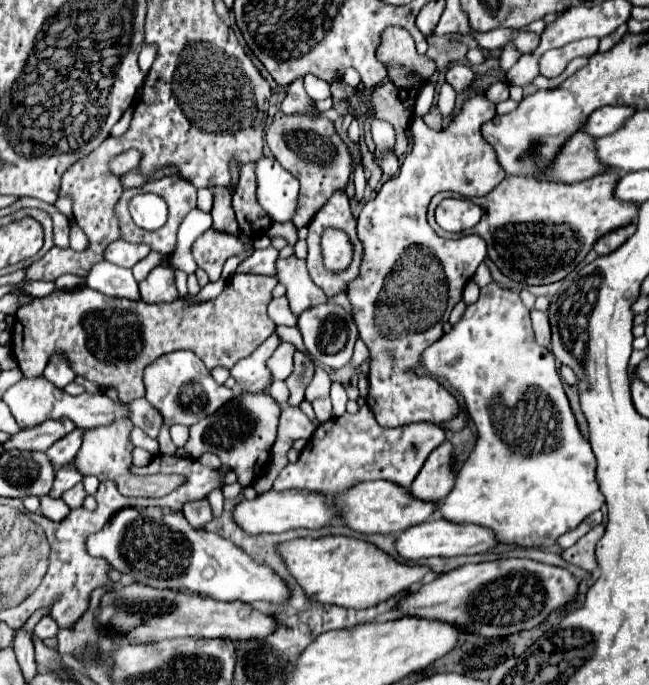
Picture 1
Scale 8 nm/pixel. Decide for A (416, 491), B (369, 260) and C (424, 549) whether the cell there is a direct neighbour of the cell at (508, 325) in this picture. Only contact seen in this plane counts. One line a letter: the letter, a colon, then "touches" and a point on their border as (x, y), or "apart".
A: touches (450, 490)
B: touches (421, 361)
C: touches (470, 523)

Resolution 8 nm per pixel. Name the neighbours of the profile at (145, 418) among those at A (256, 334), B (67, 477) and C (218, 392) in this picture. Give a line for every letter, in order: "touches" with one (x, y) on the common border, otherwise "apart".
A: touches (135, 399)
B: apart
C: touches (158, 411)

